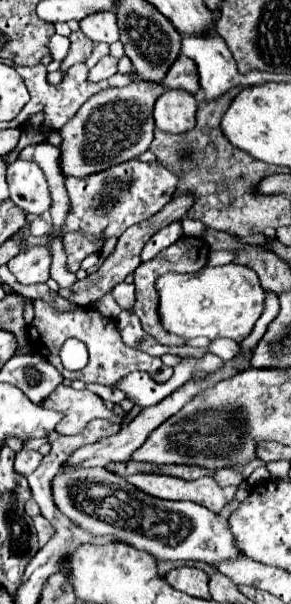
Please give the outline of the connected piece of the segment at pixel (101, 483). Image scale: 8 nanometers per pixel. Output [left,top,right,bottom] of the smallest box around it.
[52,468,240,564]

